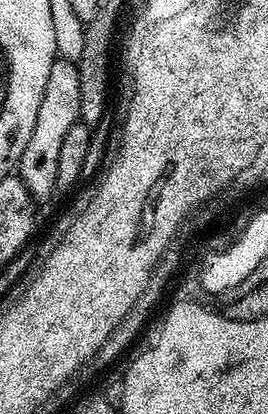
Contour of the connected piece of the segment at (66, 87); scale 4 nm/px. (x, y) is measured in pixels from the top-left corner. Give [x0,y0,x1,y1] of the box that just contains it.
[18,59,79,203]

